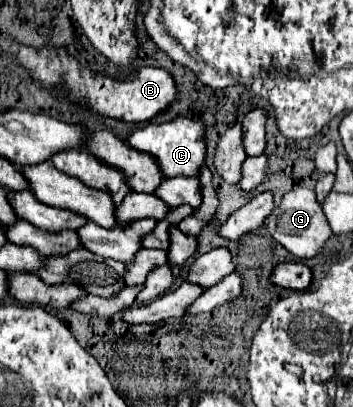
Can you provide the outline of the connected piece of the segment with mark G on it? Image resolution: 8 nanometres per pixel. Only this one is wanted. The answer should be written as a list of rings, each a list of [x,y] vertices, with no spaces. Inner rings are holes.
[[[297,188],[285,194],[283,202],[273,210],[273,214],[267,218],[265,226],[269,228],[269,234],[275,238],[275,242],[283,244],[291,254],[299,258],[313,258],[317,256],[325,242],[333,236],[331,226],[325,218],[325,212],[321,204],[315,198],[315,192],[309,188]]]

